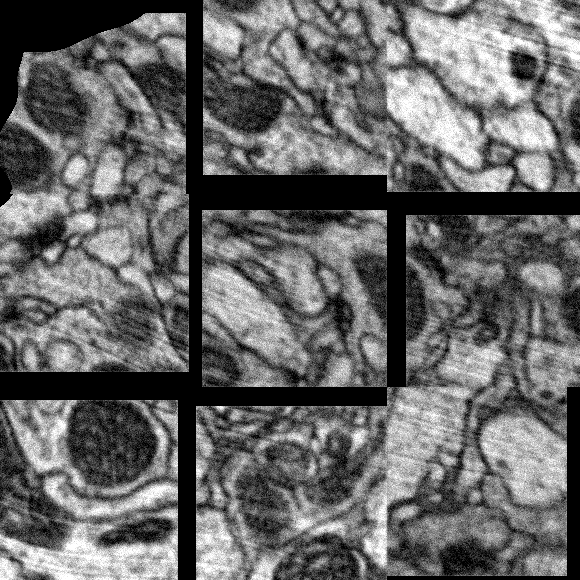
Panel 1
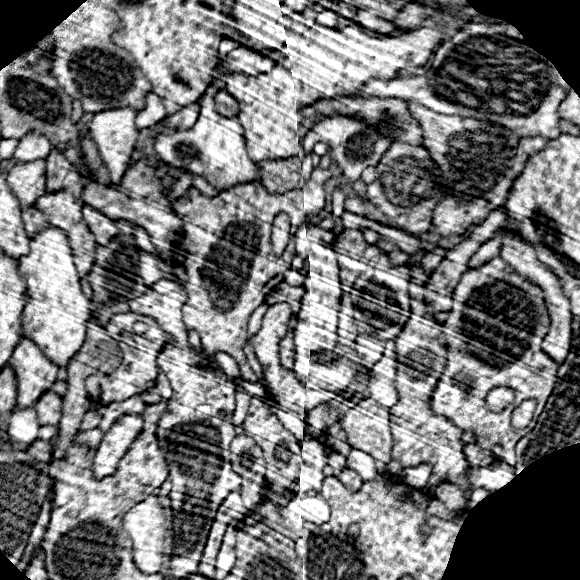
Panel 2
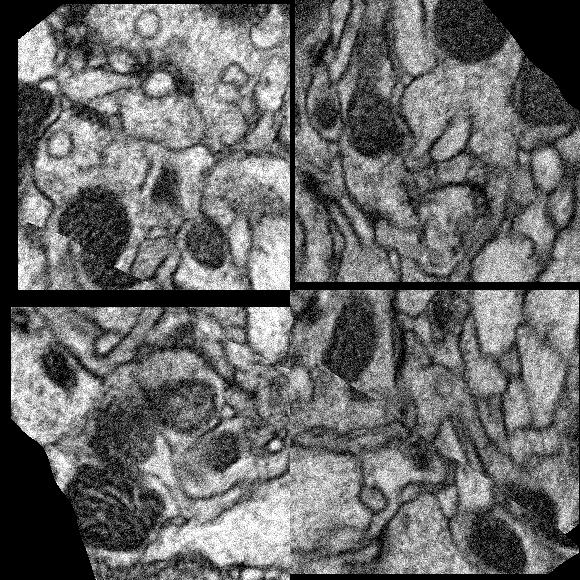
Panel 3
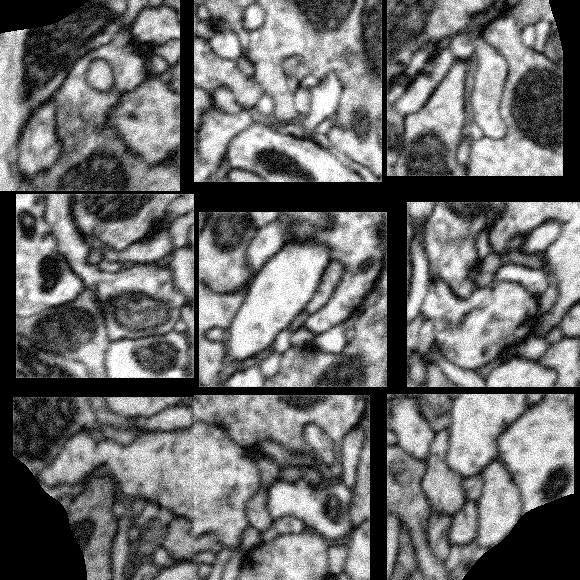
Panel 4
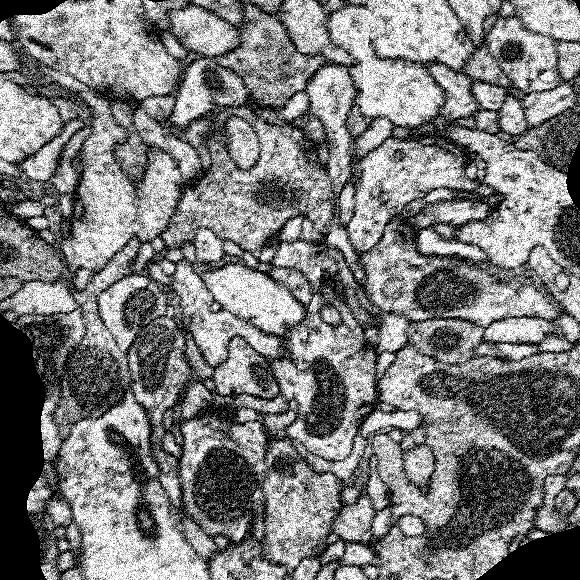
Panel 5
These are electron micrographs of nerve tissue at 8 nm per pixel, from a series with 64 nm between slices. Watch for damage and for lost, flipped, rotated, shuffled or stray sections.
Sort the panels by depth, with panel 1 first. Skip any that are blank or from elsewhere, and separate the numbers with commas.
1, 2, 3, 4, 5

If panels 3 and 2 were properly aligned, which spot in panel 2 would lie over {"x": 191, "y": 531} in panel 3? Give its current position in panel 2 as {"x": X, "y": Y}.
{"x": 390, "y": 64}

